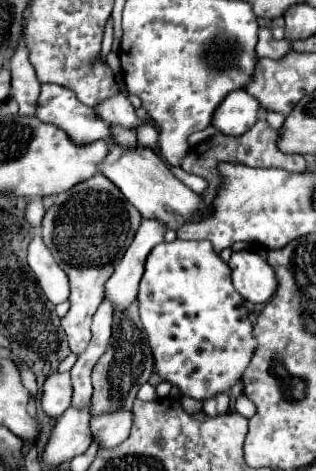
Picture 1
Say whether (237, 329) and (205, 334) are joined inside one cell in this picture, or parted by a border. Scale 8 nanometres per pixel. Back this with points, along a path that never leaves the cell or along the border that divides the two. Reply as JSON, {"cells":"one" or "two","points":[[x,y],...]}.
{"cells":"one","points":[[221,334]]}

